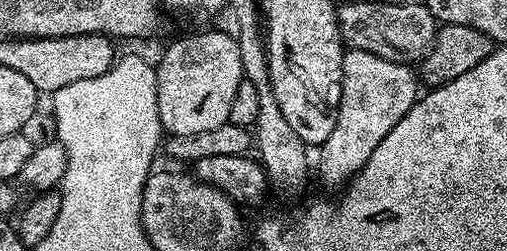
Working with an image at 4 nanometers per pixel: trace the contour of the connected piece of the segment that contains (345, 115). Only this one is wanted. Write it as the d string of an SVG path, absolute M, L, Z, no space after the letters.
M347 48L343 54L343 89L337 110L337 122L333 134L325 138L318 149L317 172L331 188L342 189L354 176L362 172L365 162L381 146L385 134L409 114L421 95L415 81L416 69L410 64L389 62L389 58L377 58L365 50Z

